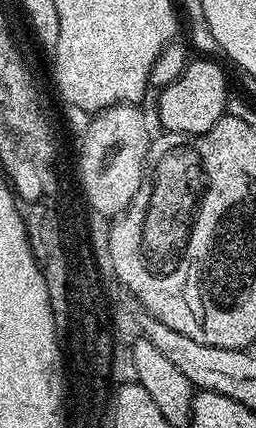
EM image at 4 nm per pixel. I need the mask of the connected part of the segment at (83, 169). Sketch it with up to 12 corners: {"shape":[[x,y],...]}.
{"shape":[[136,104],[93,113],[79,139],[83,201],[108,220],[142,184],[150,133]]}

